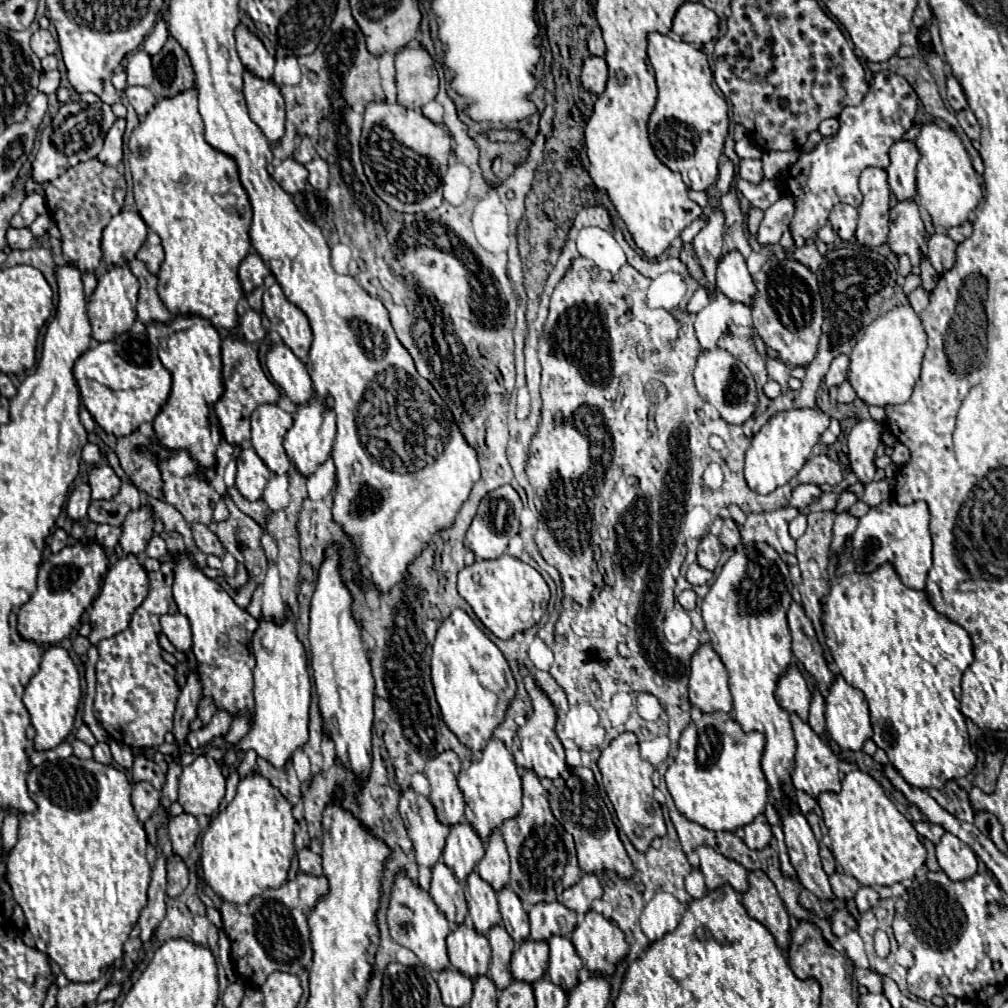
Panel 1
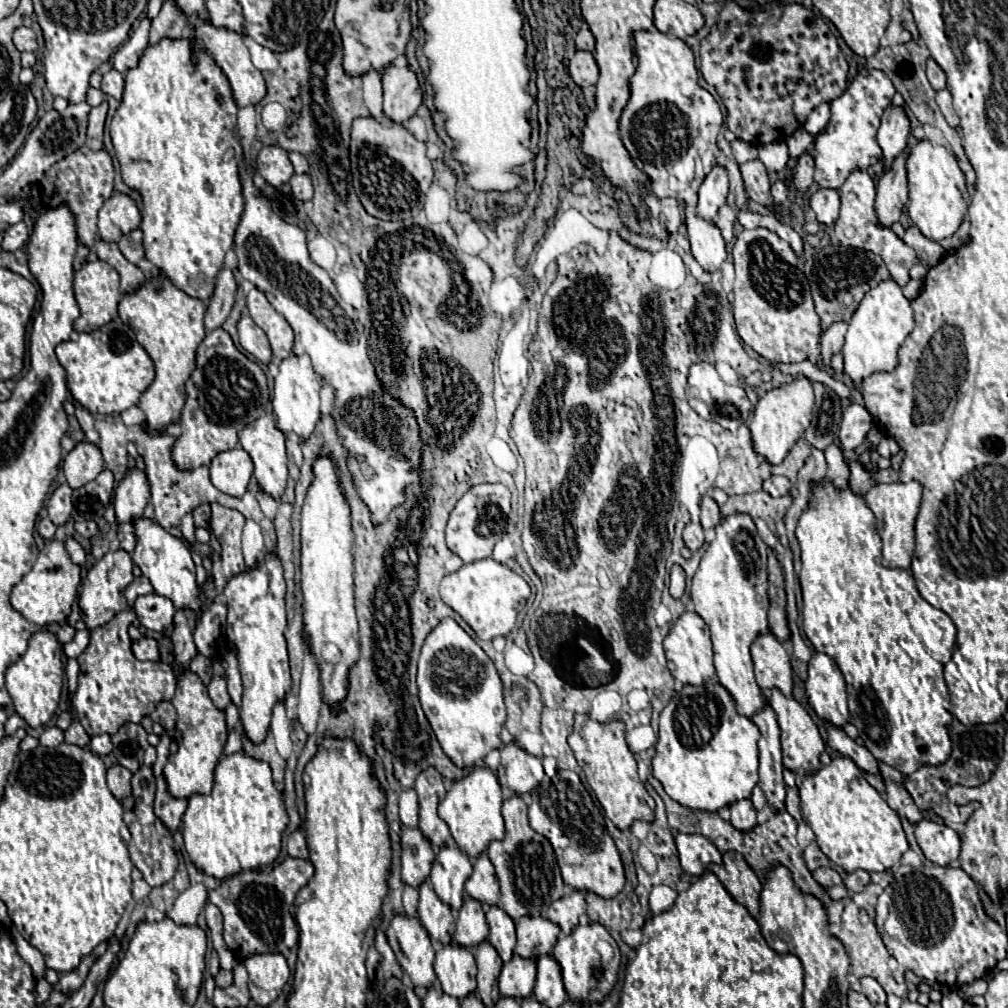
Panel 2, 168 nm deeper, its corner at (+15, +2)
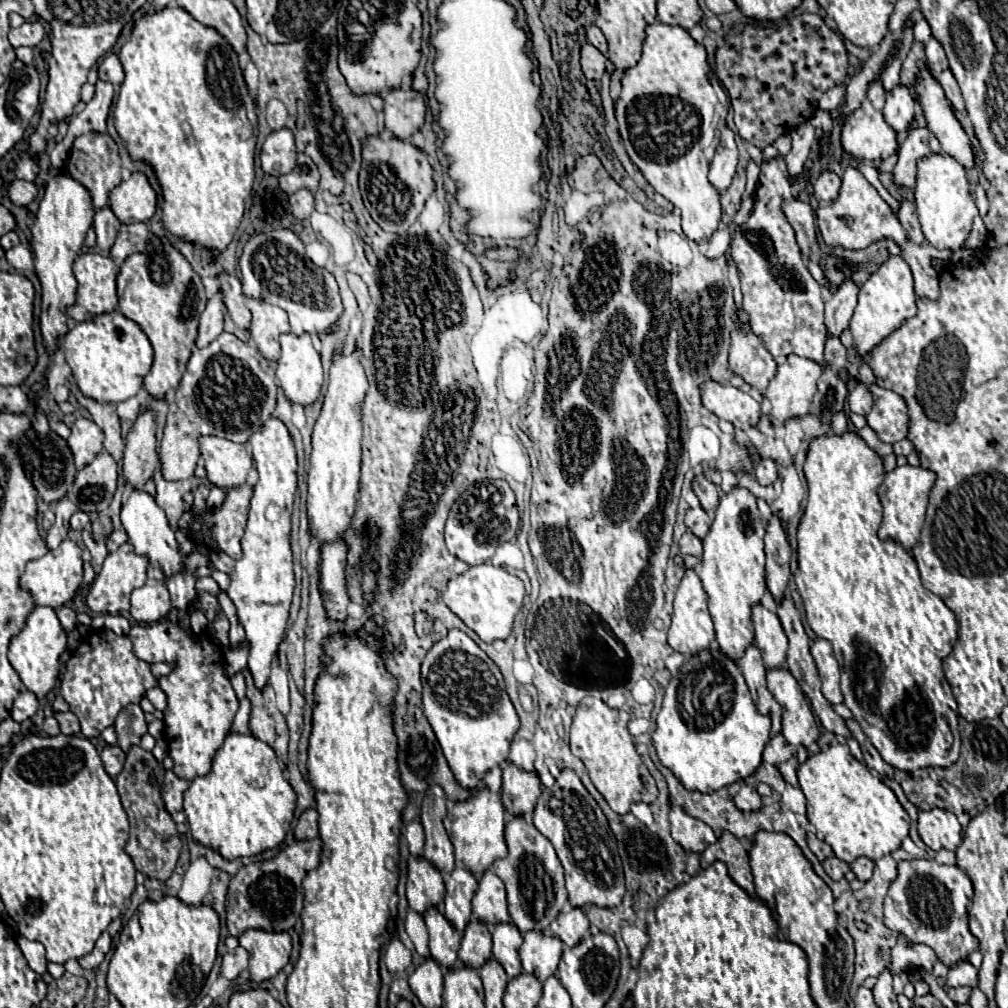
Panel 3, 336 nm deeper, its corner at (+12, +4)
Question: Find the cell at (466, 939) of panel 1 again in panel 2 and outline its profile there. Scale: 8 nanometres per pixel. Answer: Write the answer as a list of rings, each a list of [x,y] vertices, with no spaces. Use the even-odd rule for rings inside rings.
[[[457,943],[443,947],[435,955],[435,973],[437,979],[441,981],[443,991],[459,1001],[465,999],[469,993],[475,993],[477,989],[475,957],[471,955],[469,949]]]

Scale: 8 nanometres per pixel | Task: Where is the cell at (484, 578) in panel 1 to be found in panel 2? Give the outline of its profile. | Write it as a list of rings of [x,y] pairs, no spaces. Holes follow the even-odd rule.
[[[491,557],[463,565],[459,571],[443,577],[441,581],[443,603],[457,611],[481,641],[491,641],[497,635],[507,635],[513,629],[517,615],[529,595],[531,589],[525,579]]]

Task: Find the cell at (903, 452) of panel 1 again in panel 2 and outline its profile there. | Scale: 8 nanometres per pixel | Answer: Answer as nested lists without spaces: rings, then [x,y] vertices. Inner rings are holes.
[[[883,437],[883,441],[879,443],[877,451],[879,451],[879,455],[881,455],[881,457],[887,457],[887,459],[889,459],[889,457],[897,455],[899,447],[897,447],[897,443],[895,443],[891,437]]]

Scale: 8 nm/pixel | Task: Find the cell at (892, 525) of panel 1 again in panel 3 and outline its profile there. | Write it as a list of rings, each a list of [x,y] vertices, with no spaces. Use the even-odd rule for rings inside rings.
[[[896,467],[894,471],[886,473],[884,483],[878,487],[878,495],[884,507],[884,519],[882,519],[882,527],[878,531],[880,539],[884,541],[896,541],[900,543],[906,551],[910,551],[920,537],[920,529],[924,523],[924,513],[926,513],[926,505],[928,505],[928,493],[934,485],[936,475],[928,469],[922,467]]]

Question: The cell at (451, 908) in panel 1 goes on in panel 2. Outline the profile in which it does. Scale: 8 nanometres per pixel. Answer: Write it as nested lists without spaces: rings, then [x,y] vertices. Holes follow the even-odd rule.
[[[429,883],[421,885],[421,899],[419,899],[419,919],[421,925],[427,929],[429,937],[439,941],[441,945],[449,945],[455,933],[455,915],[449,905],[445,905],[431,889]]]

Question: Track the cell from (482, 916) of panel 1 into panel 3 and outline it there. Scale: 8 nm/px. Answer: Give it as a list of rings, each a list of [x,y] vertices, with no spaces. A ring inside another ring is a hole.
[[[472,919],[462,935],[458,959],[468,967],[480,967],[492,957],[492,933],[484,921]]]

